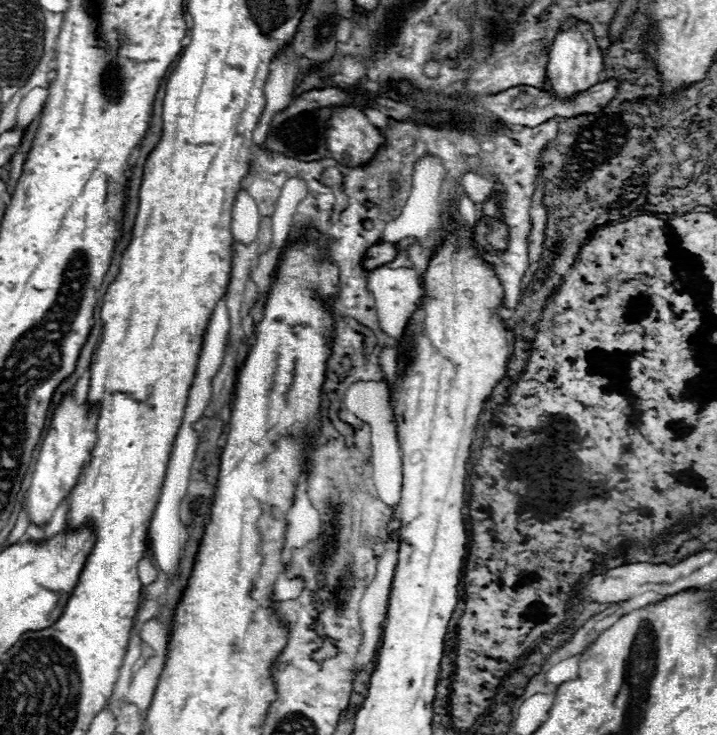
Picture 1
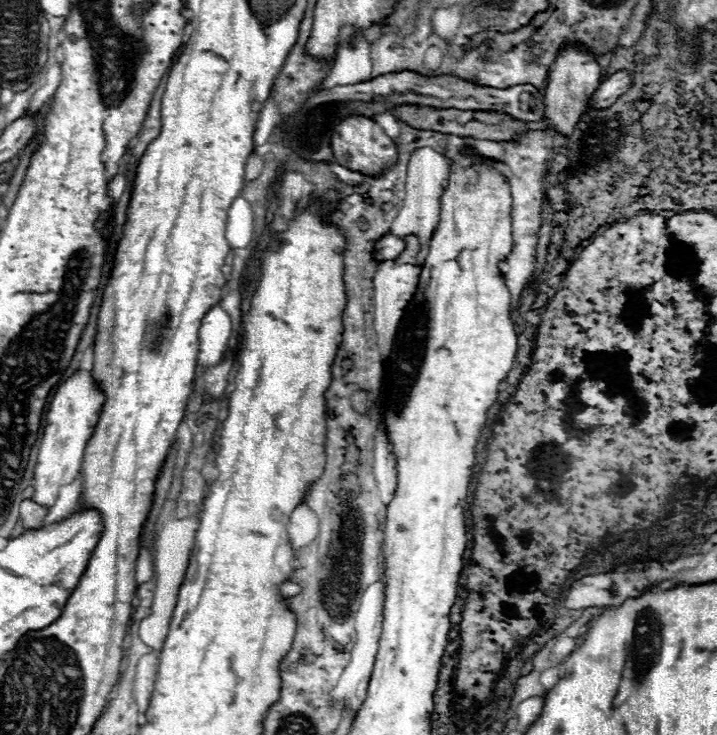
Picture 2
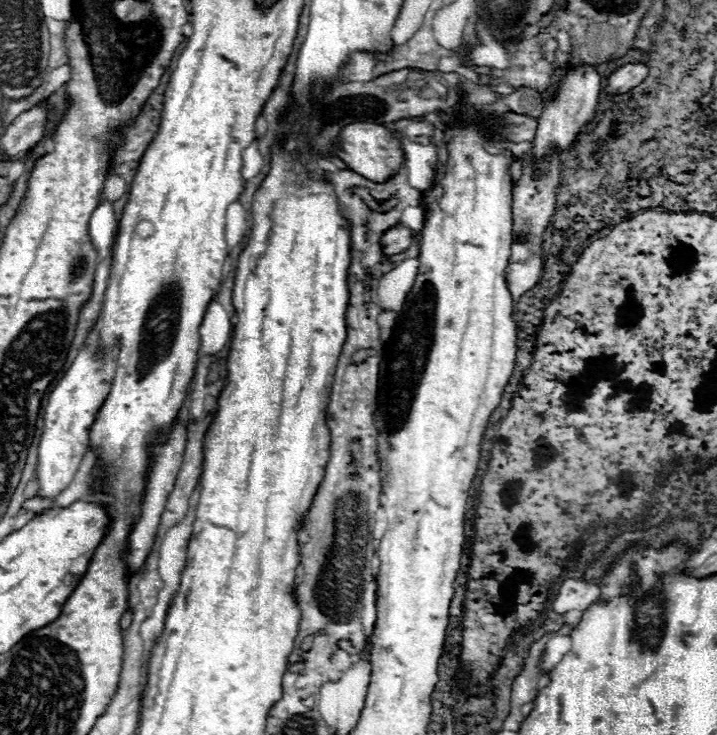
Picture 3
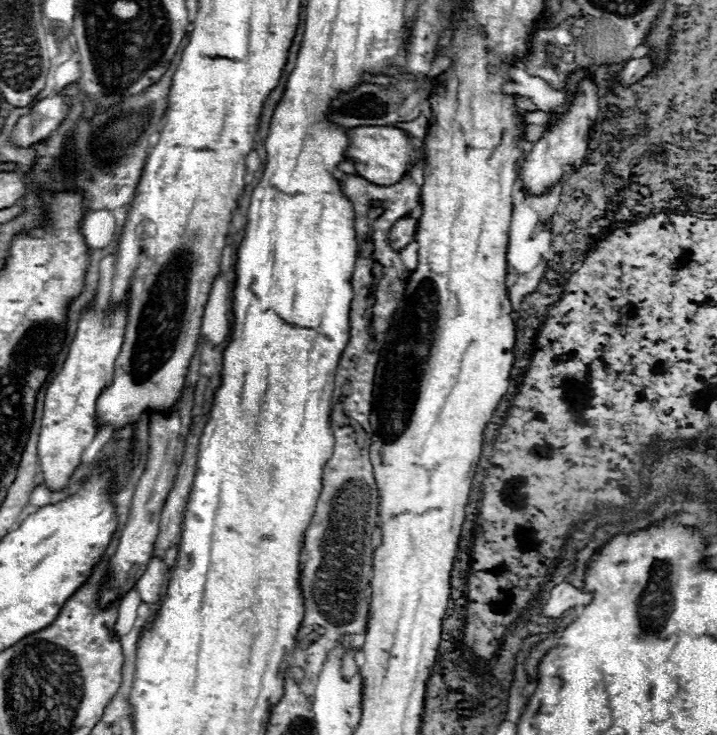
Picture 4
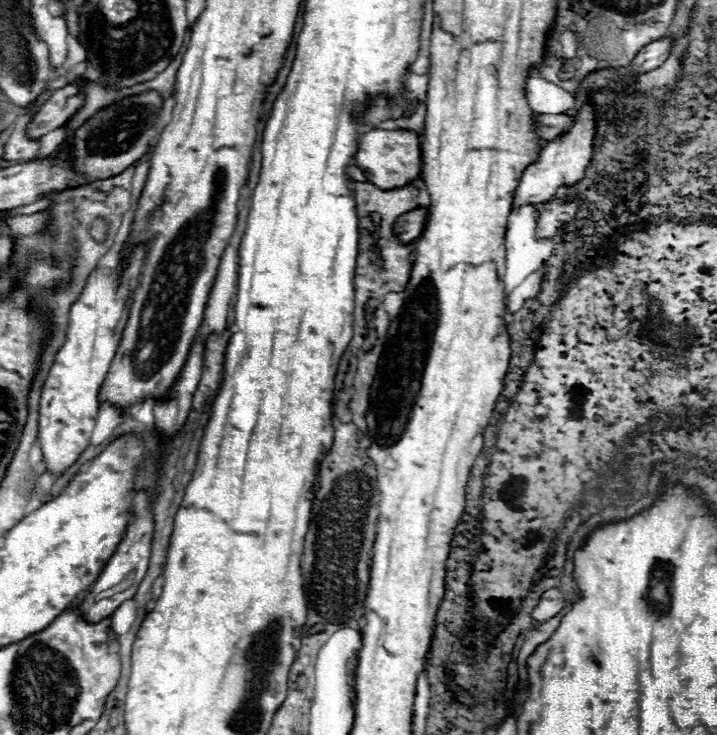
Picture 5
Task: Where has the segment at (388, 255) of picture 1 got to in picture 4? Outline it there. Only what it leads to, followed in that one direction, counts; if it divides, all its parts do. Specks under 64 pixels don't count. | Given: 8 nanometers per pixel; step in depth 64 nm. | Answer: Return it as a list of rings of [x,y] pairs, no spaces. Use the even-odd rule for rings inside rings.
[[[410,216],[400,218],[400,220],[392,226],[392,230],[390,230],[392,246],[394,246],[396,250],[406,248],[406,246],[414,240],[416,232],[418,232],[418,220],[416,220],[416,218],[410,218]]]

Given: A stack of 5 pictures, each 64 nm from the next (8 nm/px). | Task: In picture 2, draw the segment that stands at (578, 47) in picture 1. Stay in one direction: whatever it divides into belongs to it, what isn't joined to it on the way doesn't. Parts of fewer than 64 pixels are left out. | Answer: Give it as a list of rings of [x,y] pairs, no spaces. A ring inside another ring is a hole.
[[[574,48],[562,50],[556,56],[554,66],[550,68],[550,74],[548,74],[548,86],[546,86],[546,92],[544,92],[546,110],[544,110],[544,118],[540,120],[538,128],[554,130],[556,134],[562,134],[566,138],[572,136],[574,126],[590,110],[588,102],[600,86],[600,72],[602,70],[600,70],[598,62],[592,54],[582,52],[582,50],[574,50]]]

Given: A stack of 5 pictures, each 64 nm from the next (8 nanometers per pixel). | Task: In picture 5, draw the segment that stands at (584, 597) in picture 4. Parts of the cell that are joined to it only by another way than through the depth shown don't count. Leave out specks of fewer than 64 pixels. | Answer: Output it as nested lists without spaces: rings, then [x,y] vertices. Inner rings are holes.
[[[550,588],[540,596],[540,602],[534,606],[534,610],[530,612],[530,616],[538,622],[550,620],[552,616],[556,616],[564,606],[564,596],[558,588]]]

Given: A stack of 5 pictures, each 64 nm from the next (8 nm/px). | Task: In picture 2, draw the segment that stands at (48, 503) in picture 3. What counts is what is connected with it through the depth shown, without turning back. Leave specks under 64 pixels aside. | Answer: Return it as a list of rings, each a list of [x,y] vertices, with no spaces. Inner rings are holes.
[[[24,500],[20,504],[20,518],[24,520],[24,526],[26,528],[38,528],[38,526],[42,526],[44,524],[42,518],[44,518],[46,512],[48,510],[44,506],[36,504],[34,500]]]

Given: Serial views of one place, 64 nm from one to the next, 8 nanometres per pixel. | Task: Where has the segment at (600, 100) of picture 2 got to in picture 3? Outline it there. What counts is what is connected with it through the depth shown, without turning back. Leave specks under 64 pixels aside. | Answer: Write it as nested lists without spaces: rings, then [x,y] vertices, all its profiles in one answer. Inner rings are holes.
[[[638,62],[638,64],[626,64],[622,68],[618,68],[614,74],[610,74],[608,78],[608,94],[622,94],[628,92],[630,88],[638,86],[644,78],[648,76],[648,66]]]

